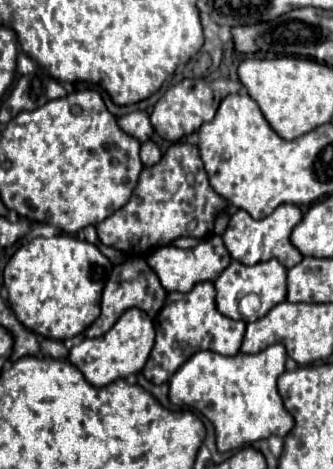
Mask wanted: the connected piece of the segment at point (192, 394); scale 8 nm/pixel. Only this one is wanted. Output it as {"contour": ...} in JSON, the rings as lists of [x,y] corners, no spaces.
{"contour":[[[275,343],[261,353],[237,353],[225,357],[213,351],[197,351],[189,357],[169,381],[169,401],[173,405],[189,405],[203,413],[215,427],[217,449],[221,453],[241,449],[247,443],[267,439],[275,433],[285,437],[293,429],[293,417],[283,405],[277,391],[277,377],[285,371],[285,345]]]}

